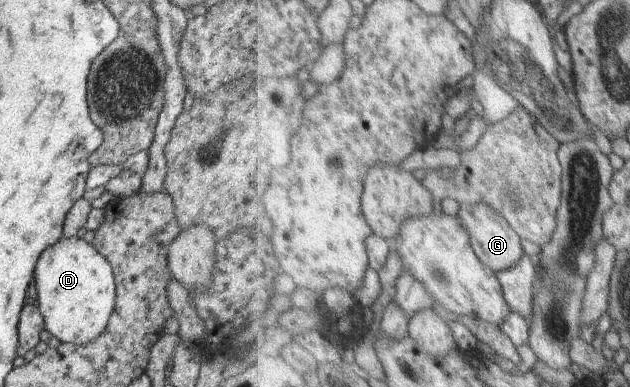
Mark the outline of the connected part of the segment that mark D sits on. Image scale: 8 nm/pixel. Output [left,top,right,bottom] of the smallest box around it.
[34,237,115,345]

